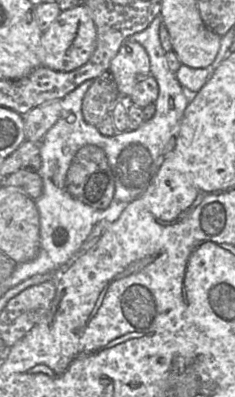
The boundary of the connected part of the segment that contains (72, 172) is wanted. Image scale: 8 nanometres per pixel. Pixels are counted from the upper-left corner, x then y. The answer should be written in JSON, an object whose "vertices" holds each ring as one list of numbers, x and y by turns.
{"vertices":[[86,145,74,156,66,177,68,193,96,210,105,210,114,200,115,179,102,148]]}

